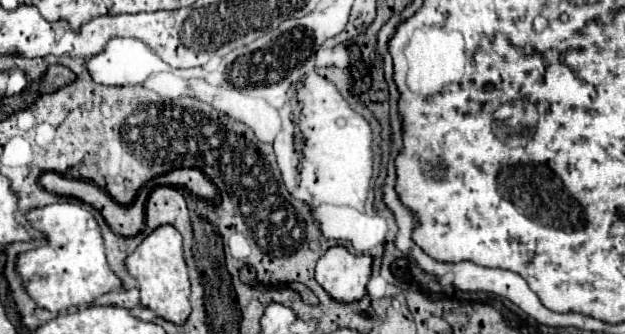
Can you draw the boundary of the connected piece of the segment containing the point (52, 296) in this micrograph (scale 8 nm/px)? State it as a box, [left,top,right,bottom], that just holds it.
[17,201,121,311]

